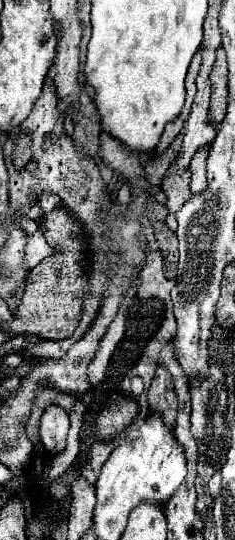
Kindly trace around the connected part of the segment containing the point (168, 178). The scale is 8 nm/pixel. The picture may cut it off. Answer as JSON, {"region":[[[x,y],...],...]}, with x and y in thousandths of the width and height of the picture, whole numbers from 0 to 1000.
{"region":[[[745,294],[728,298],[702,328],[694,328],[694,357],[711,361],[711,387],[728,394],[745,394],[804,365],[813,365],[813,354],[804,354],[804,320],[796,313],[753,313],[753,306],[736,306]]]}

